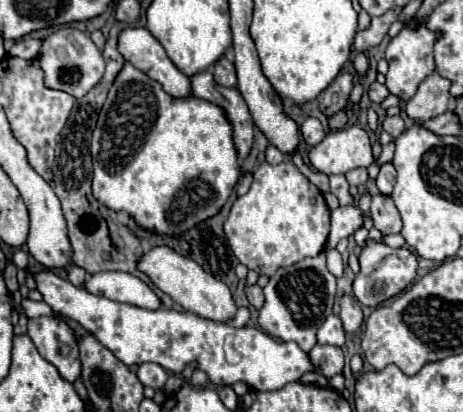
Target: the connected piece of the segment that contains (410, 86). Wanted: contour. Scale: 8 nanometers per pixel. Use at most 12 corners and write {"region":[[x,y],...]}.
{"region":[[412,22],[390,40],[386,88],[410,100],[434,72],[434,32]]}

